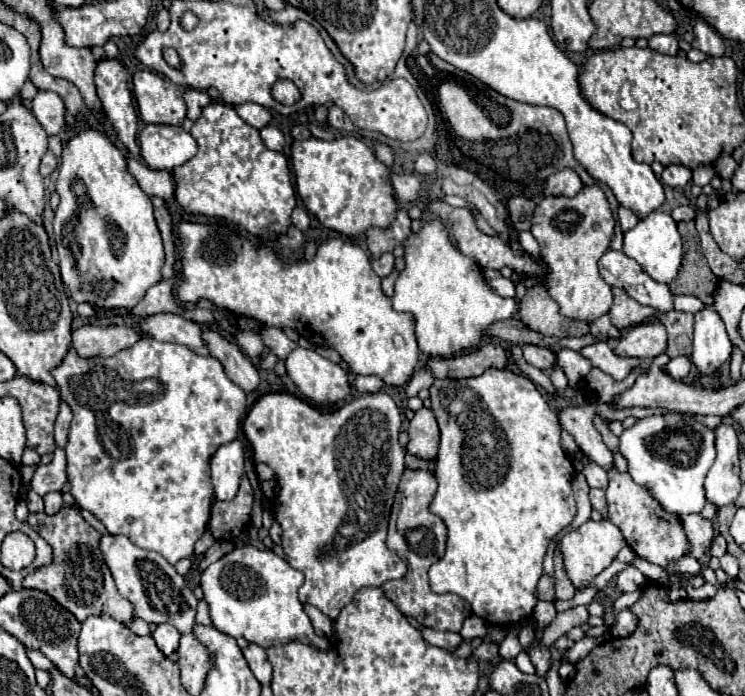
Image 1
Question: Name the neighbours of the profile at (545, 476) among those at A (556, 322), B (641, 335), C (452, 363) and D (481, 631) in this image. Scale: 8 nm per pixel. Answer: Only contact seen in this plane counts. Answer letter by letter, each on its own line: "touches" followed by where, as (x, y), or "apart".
A: apart
B: apart
C: touches (471, 376)
D: touches (481, 617)

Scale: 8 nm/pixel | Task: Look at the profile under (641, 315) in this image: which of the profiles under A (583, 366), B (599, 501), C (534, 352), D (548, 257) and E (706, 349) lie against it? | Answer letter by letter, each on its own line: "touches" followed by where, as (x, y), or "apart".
A: apart
B: apart
C: apart
D: touches (612, 299)
E: apart

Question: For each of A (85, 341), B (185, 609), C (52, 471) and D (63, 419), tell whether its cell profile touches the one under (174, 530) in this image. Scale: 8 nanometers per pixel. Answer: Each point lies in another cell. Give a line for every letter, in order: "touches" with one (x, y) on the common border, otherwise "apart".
A: touches (103, 355)
B: touches (142, 548)
C: touches (66, 463)
D: touches (71, 420)

